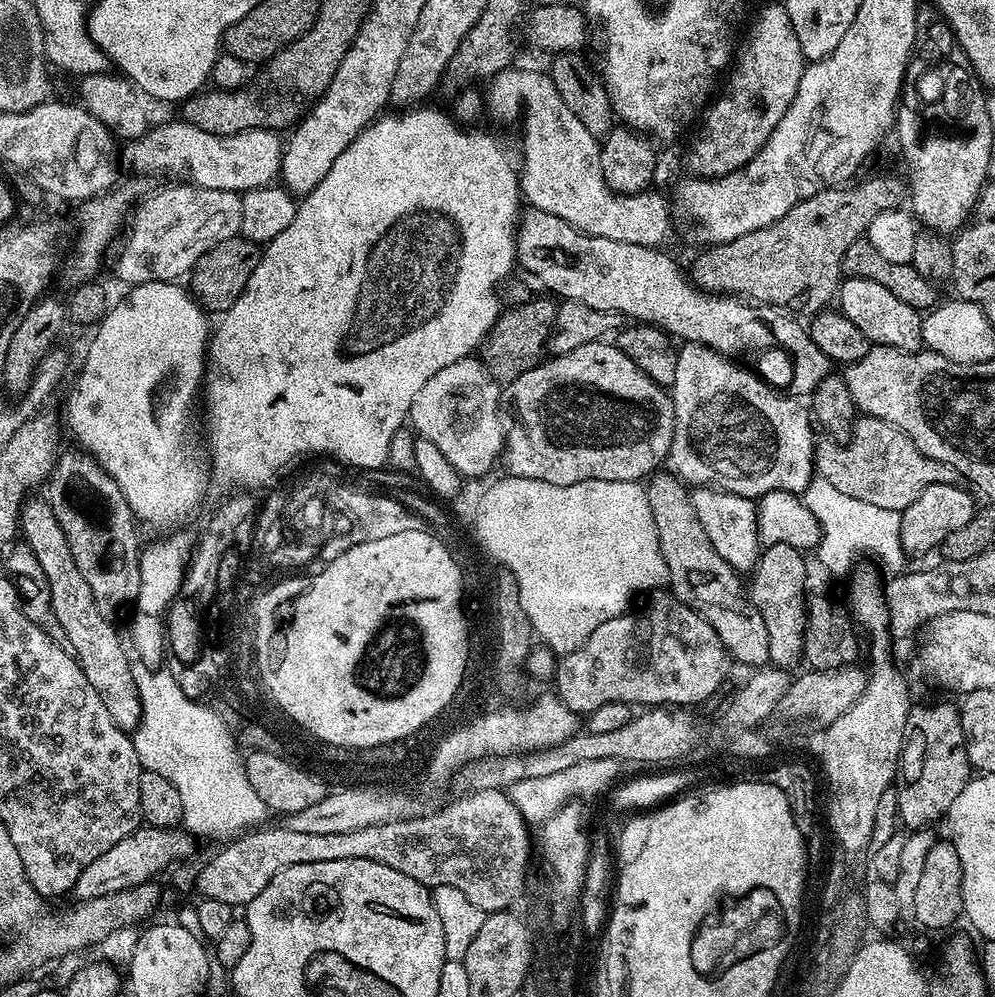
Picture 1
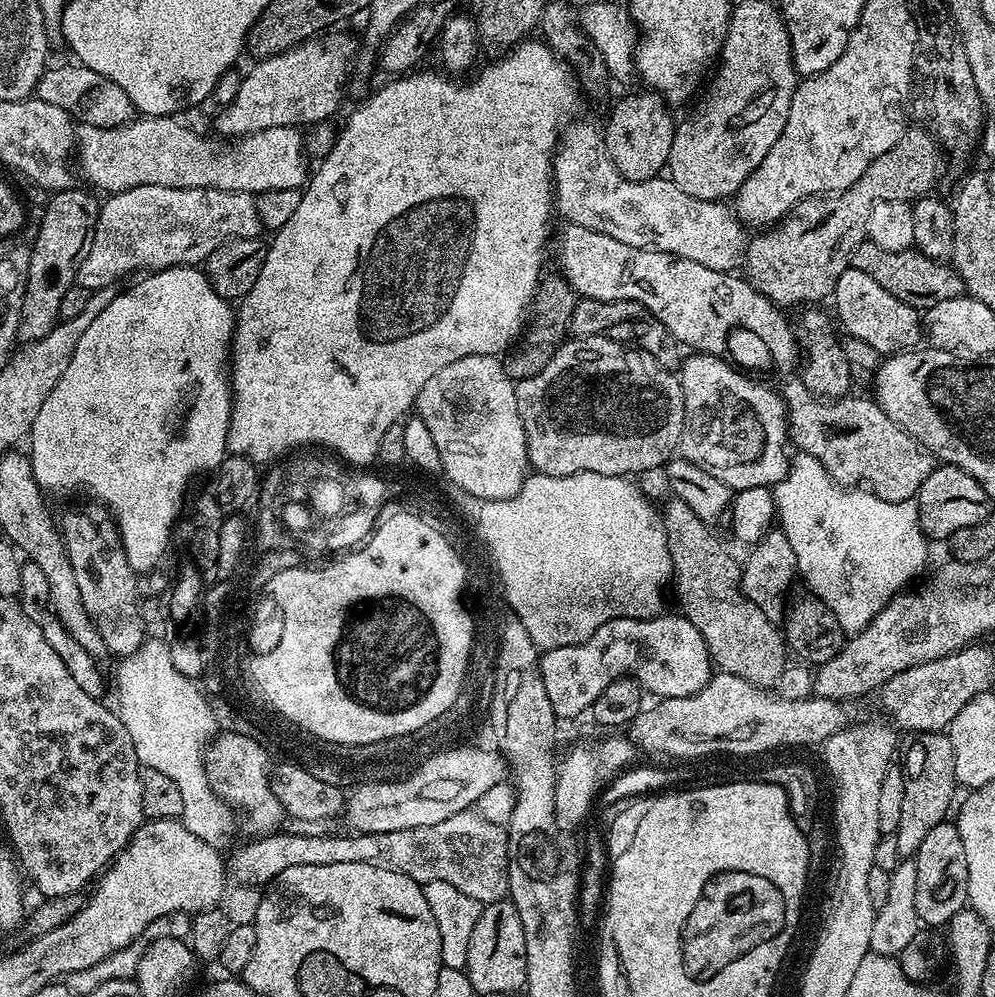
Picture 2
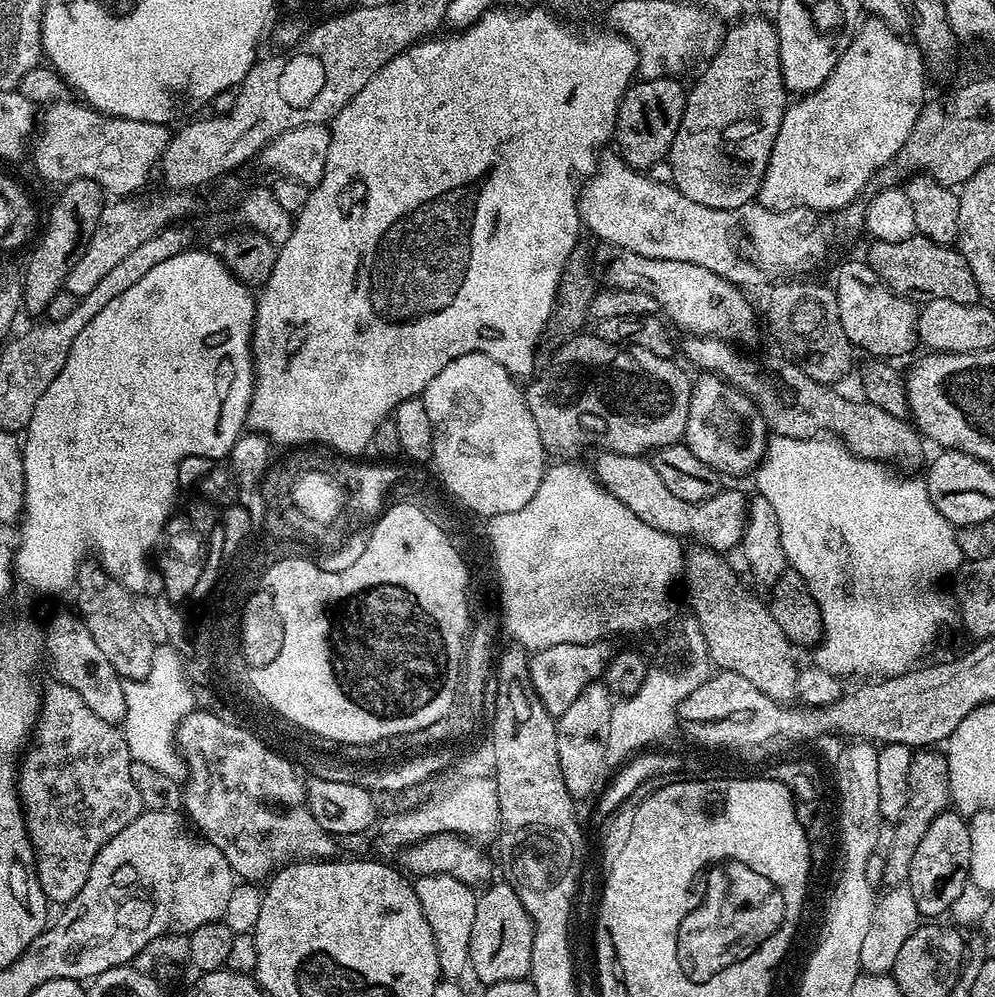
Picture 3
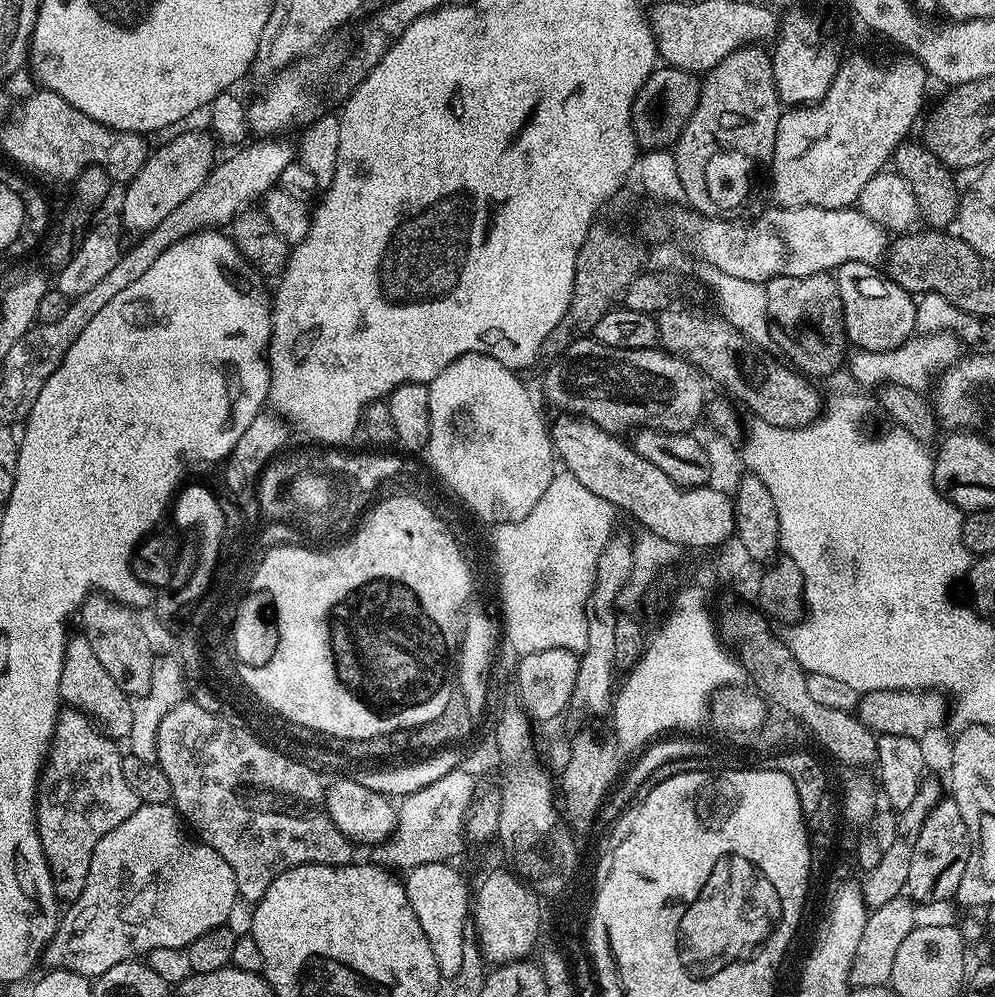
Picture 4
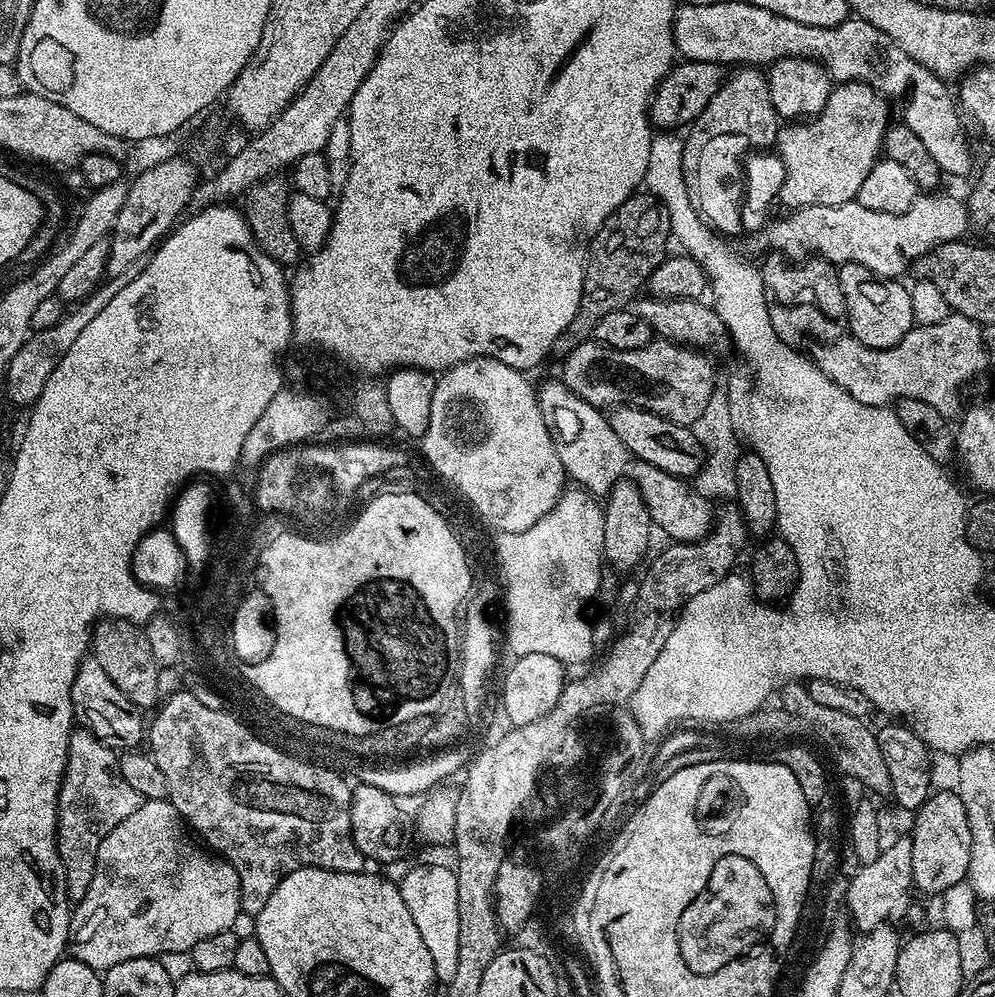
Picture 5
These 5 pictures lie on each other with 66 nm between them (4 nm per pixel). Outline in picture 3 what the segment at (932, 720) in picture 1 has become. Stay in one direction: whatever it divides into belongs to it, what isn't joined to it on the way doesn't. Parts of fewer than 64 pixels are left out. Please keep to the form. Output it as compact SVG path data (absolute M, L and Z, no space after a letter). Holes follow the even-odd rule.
M920 750L912 757L912 765L910 766L910 790L904 798L904 809L902 810L902 818L895 821L891 825L892 841L884 856L884 884L888 886L900 886L905 883L910 874L910 862L914 858L914 854L918 851L918 846L922 842L922 837L926 834L926 830L930 826L930 822L934 822L934 818L938 818L938 814L942 814L949 807L952 795L950 794L950 778L948 777L948 761L943 755L940 756L936 750Z

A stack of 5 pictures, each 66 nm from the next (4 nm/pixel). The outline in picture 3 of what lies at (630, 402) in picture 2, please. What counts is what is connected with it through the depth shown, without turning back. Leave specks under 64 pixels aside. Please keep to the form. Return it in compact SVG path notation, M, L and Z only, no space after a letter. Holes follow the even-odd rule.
M581 334L566 341L558 356L564 360L550 365L526 388L528 409L538 426L538 438L542 438L545 453L553 452L556 458L576 458L583 448L597 444L597 449L606 452L647 457L657 448L683 441L694 380L676 365L675 359L650 354L645 348L611 344L595 334Z

